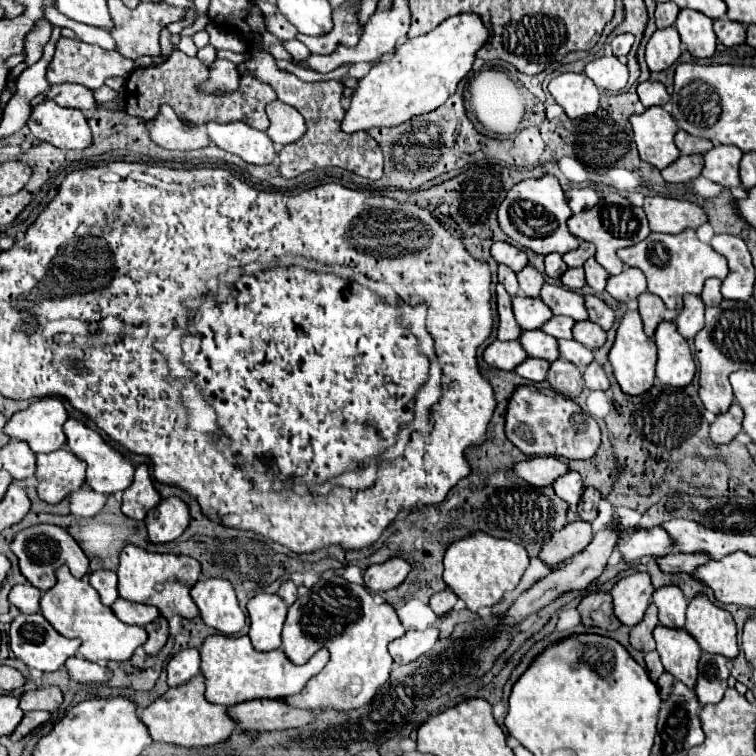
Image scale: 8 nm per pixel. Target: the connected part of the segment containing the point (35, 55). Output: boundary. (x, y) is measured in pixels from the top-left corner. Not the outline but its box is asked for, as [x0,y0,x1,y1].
[24,20,52,66]

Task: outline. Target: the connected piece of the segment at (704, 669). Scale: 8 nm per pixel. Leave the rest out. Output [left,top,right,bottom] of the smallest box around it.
[696,652,730,704]

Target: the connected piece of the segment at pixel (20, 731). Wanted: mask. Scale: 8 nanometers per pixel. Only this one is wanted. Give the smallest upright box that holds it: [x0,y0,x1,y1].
[10,710,50,742]

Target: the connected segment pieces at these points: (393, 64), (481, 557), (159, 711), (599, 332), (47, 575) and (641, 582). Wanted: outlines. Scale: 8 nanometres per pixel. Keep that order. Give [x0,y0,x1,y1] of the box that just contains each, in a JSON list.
[[342,14,488,132],[444,532,528,612],[140,674,236,748],[572,320,606,348],[12,524,88,592],[612,572,654,626]]

